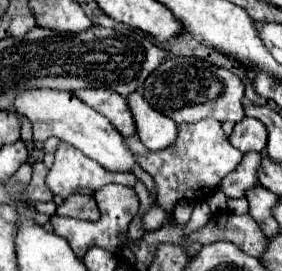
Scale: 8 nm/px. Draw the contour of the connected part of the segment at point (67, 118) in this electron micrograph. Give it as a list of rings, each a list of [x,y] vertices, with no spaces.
[[[32,89],[28,93],[20,93],[16,97],[16,109],[18,115],[26,117],[34,127],[34,141],[46,141],[48,137],[58,137],[64,143],[74,145],[90,159],[98,161],[104,169],[114,173],[128,173],[132,171],[134,157],[130,149],[124,145],[122,135],[112,129],[112,125],[94,109],[84,105],[80,99],[76,99],[72,93],[54,91],[54,89]]]

